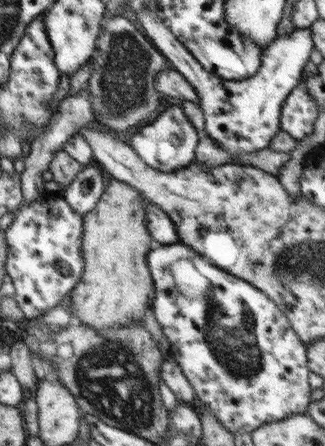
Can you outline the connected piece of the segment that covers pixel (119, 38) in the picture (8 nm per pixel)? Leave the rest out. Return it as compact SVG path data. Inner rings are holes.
M113 16L103 20L99 36L99 48L92 56L93 68L89 78L89 101L95 115L95 125L119 135L127 135L127 131L137 131L141 121L149 117L149 113L157 111L161 105L161 93L156 87L159 71L165 71L167 60L151 41L123 16Z

